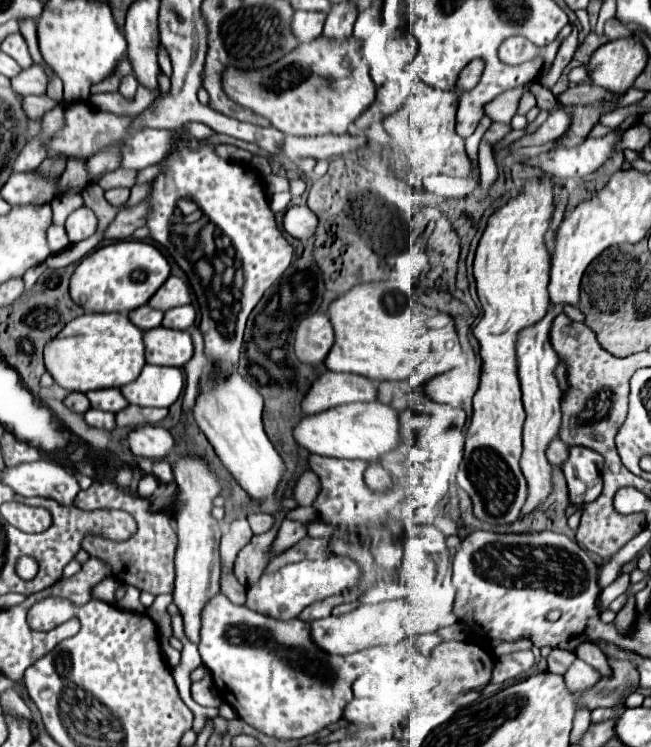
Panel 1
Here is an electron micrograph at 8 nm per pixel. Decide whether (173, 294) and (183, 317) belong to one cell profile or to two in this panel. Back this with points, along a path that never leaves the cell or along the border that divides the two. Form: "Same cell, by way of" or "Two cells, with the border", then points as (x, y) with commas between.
Two cells, with the border (164, 312), (167, 312), (172, 308), (177, 308), (178, 306), (185, 306), (190, 304)

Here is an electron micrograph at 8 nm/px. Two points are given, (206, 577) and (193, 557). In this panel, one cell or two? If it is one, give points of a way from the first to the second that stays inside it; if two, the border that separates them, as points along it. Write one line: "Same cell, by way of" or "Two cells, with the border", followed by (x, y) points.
Same cell, by way of (199, 568)

